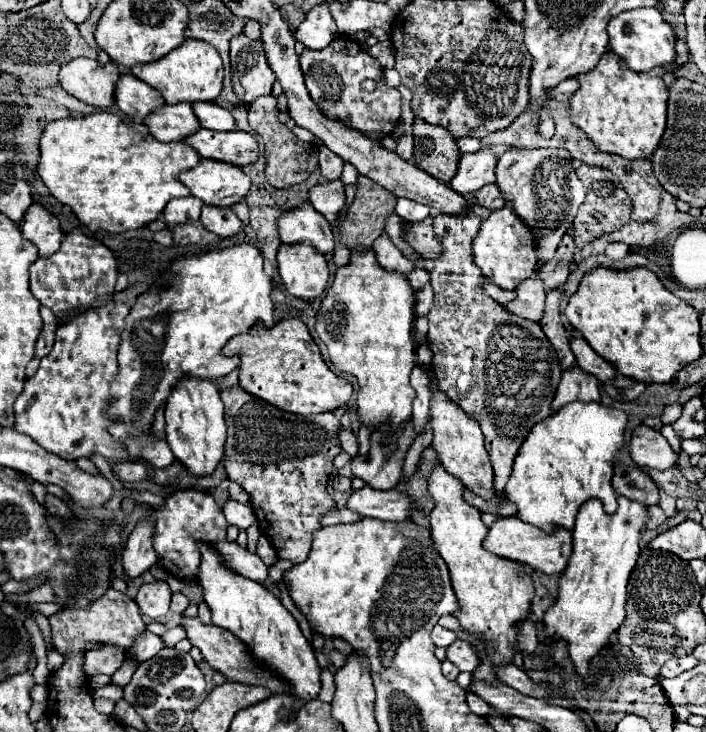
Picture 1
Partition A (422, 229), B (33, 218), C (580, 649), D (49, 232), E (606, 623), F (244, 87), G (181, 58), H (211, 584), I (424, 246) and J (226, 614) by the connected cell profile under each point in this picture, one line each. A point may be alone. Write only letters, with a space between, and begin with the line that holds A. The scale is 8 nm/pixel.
A I
B D
C E
F
G
H J

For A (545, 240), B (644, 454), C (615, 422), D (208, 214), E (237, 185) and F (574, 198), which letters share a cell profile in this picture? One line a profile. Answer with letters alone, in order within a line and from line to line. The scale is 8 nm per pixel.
A F
B
C
D
E

